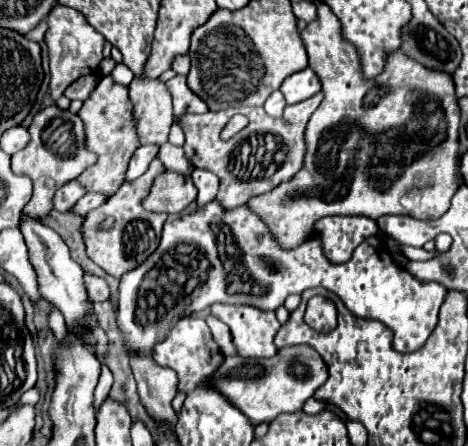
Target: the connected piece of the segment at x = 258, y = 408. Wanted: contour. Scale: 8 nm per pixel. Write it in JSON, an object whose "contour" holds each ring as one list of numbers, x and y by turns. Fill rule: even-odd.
{"contour":[[300,344,282,348,272,358,226,358,214,378,216,388,228,396,228,400,238,406,252,424,262,424,272,422,278,414,302,410,304,402,314,396,316,388,328,380,328,368,314,348]]}

